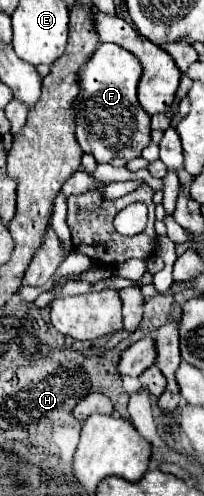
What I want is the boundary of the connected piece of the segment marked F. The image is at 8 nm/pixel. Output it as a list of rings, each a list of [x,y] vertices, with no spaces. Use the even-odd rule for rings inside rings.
[[[102,43],[96,53],[86,61],[80,71],[82,89],[76,97],[76,137],[84,153],[92,153],[98,163],[108,163],[110,159],[136,159],[142,149],[150,143],[150,115],[142,109],[136,99],[136,87],[142,77],[142,63],[124,47],[116,43]]]

